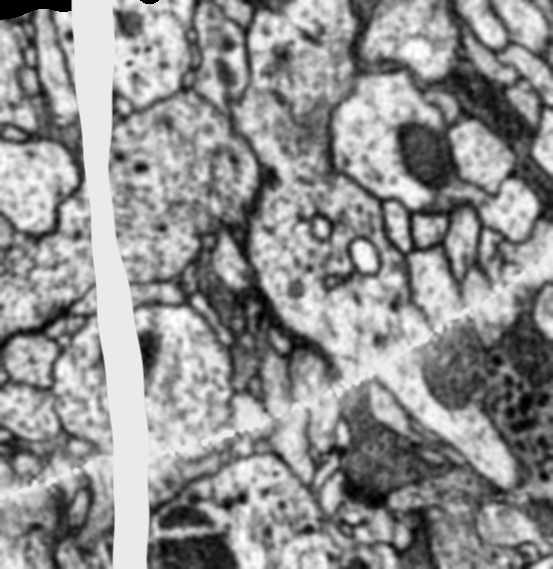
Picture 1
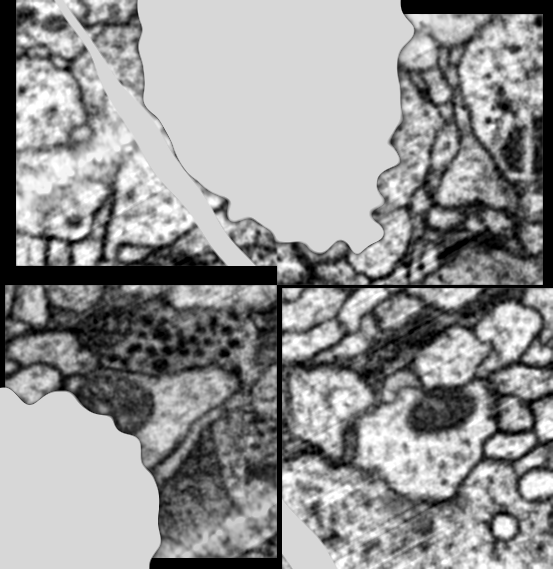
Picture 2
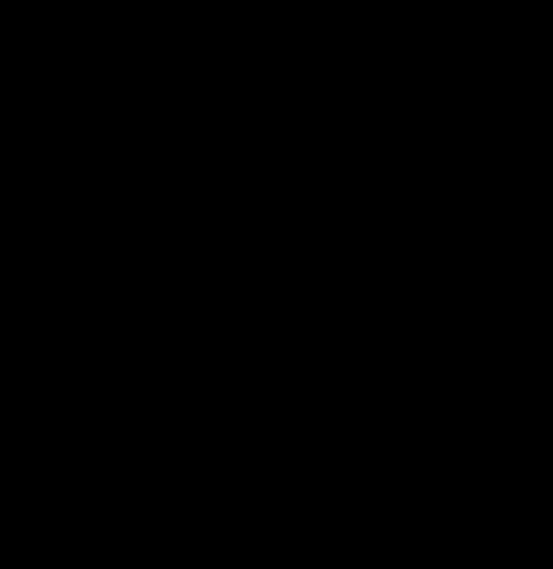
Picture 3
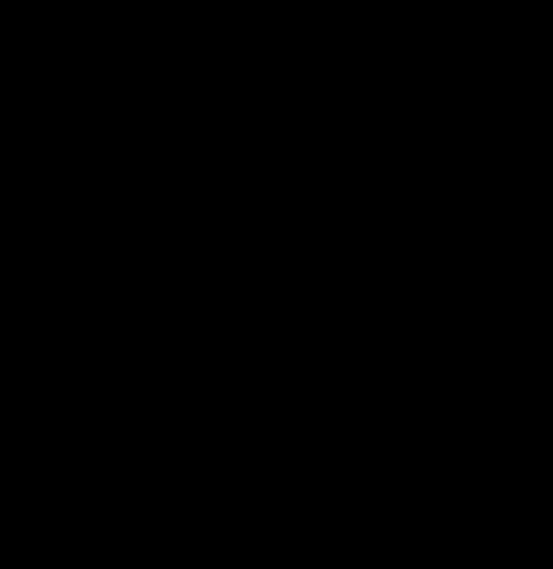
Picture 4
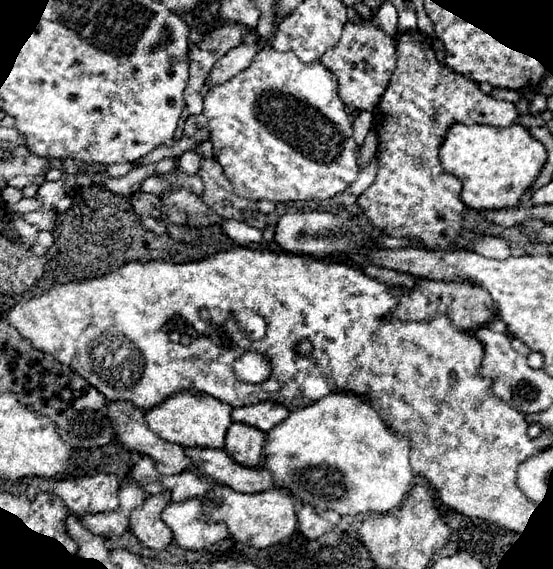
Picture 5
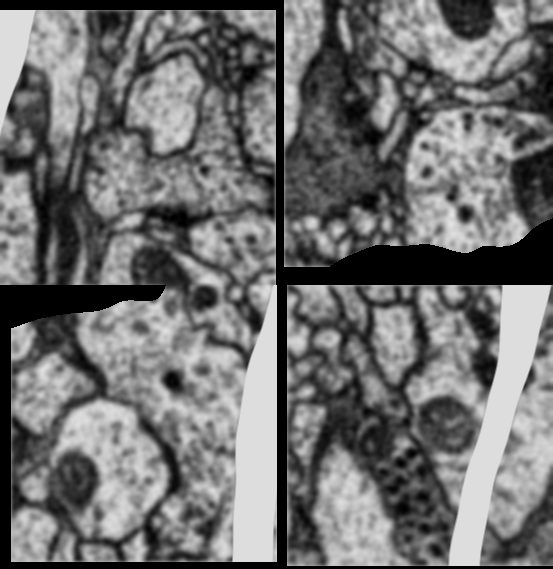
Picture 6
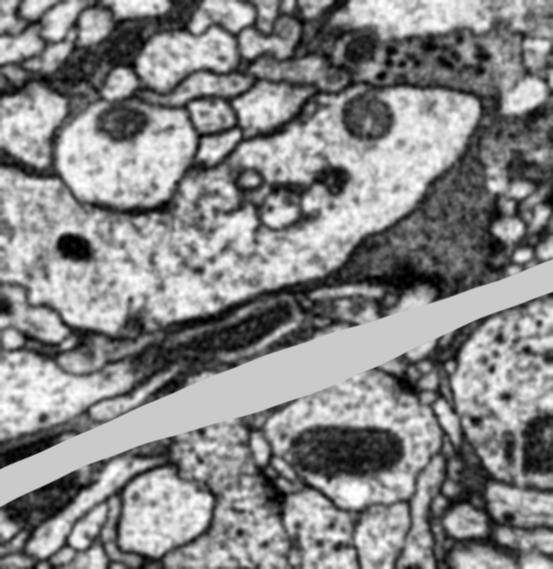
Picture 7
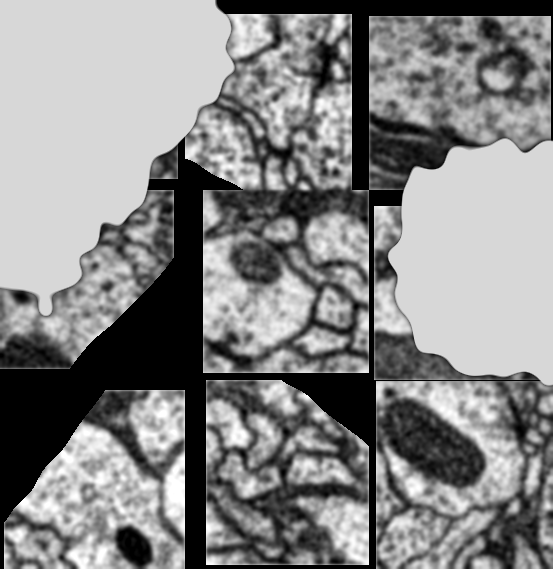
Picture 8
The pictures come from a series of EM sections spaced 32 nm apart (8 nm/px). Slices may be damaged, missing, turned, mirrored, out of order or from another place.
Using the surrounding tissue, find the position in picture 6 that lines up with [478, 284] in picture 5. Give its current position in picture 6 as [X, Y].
[53, 98]

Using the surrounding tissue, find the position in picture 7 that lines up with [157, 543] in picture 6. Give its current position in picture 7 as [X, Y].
[213, 168]

